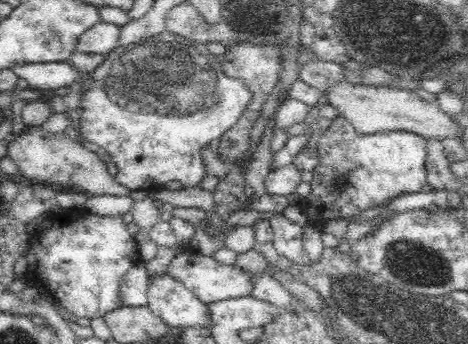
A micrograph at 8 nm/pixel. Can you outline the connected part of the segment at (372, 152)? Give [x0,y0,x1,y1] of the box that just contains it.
[299,113,429,225]

